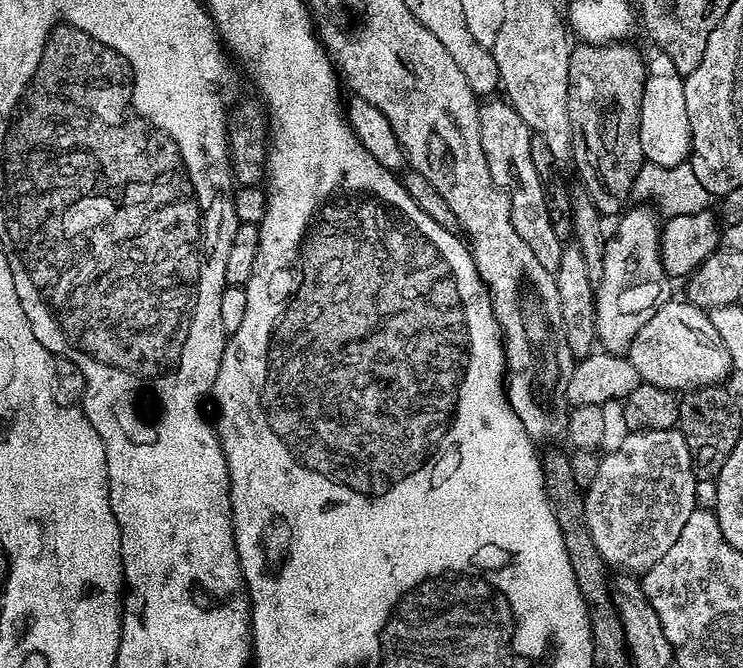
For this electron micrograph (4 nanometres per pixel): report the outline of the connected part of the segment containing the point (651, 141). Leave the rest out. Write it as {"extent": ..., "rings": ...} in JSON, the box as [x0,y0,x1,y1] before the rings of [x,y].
{"extent":[640,54,692,168],"rings":[[[656,54],[647,65],[644,78],[644,93],[640,103],[640,141],[642,154],[649,164],[672,168],[689,159],[692,151],[690,118],[686,114],[686,90],[684,77],[671,71],[670,58]]]}

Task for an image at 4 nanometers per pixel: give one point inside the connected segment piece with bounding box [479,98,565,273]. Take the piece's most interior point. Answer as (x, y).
(506, 138)

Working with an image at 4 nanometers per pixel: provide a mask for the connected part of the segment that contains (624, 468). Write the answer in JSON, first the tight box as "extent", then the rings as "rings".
{"extent":[584,427,698,574],"rings":[[[679,427],[629,432],[626,442],[622,442],[622,446],[618,446],[618,450],[601,455],[598,474],[594,474],[594,482],[590,482],[590,486],[584,492],[584,517],[590,538],[594,538],[594,546],[598,546],[598,554],[602,554],[605,564],[628,574],[643,574],[648,571],[650,566],[654,566],[654,562],[658,562],[658,558],[662,558],[662,554],[666,554],[666,550],[670,550],[670,546],[674,546],[678,534],[682,534],[682,526],[686,526],[686,518],[690,518],[690,514],[696,511],[698,507],[696,484],[698,485],[698,477],[692,468],[692,455],[686,446],[686,438]]]}

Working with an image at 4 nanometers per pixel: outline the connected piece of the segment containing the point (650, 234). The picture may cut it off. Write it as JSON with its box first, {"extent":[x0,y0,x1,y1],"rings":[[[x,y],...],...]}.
{"extent":[594,208,670,353],"rings":[[[632,208],[621,218],[616,237],[607,241],[603,264],[598,269],[600,284],[598,280],[594,288],[596,340],[606,352],[627,353],[638,330],[670,299],[670,277],[660,257],[662,224],[656,221],[657,213],[648,208]]]}

